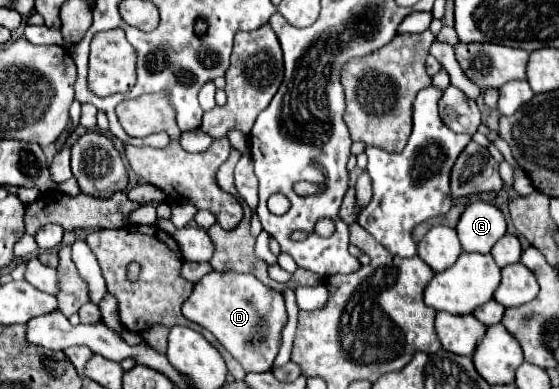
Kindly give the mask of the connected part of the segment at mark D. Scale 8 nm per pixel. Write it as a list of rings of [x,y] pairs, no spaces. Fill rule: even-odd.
[[[216,270],[194,286],[194,292],[182,304],[182,314],[210,330],[246,372],[268,372],[272,368],[280,350],[282,328],[288,320],[284,296],[280,292],[264,286],[254,274]]]

